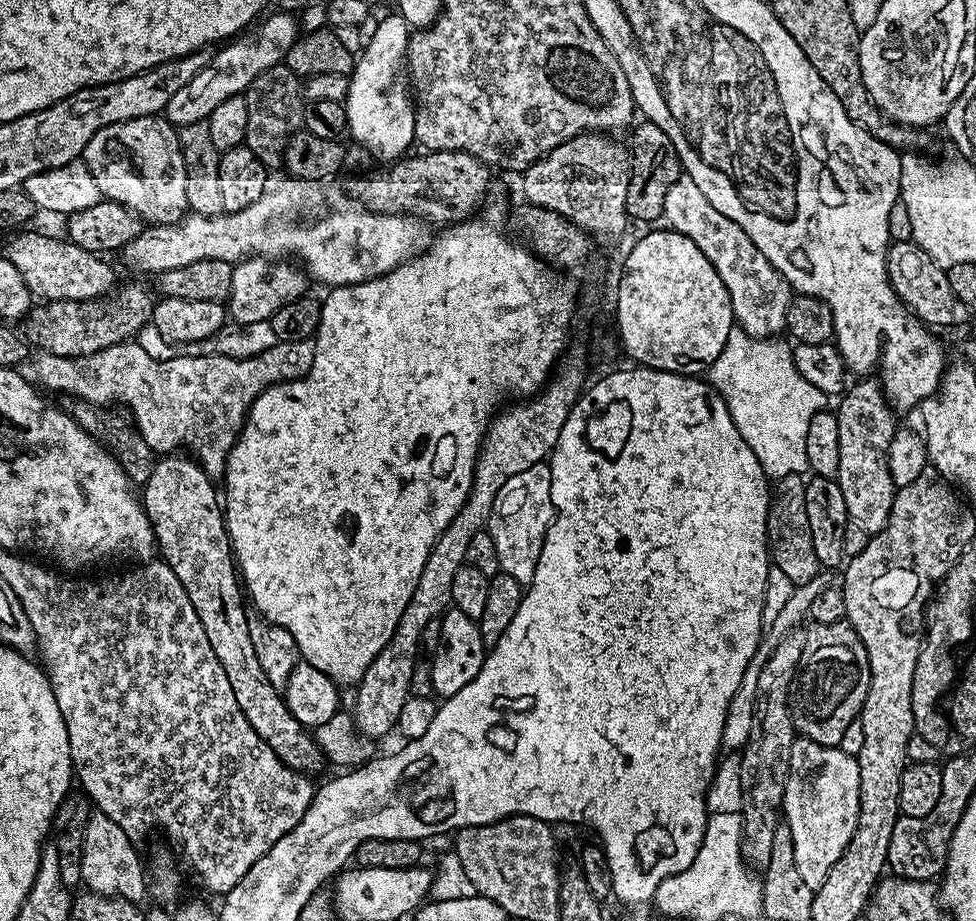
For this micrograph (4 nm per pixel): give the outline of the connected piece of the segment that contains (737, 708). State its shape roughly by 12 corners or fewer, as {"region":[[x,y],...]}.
{"region":[[822,570],[797,585],[761,637],[727,708],[721,742],[743,749],[753,726],[754,695],[767,659],[809,617],[833,575]]}

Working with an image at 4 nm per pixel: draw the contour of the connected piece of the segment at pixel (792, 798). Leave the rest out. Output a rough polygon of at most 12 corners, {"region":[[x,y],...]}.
{"region":[[797,735],[782,820],[806,886],[858,826],[860,761]]}

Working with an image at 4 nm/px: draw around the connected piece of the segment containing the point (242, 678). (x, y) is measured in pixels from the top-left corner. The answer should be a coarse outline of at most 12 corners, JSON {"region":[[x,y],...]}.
{"region":[[188,454],[142,485],[246,722],[296,772],[321,745],[267,681],[213,477]]}

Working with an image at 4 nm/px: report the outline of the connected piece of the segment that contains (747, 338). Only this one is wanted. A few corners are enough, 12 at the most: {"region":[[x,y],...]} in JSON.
{"region":[[733,327],[706,373],[773,481],[826,408],[784,338]]}

